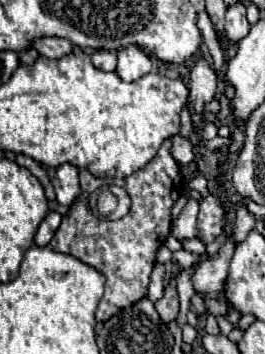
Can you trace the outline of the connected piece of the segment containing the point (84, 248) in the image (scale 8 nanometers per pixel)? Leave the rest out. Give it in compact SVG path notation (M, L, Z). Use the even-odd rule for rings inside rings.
M165 141L157 151L157 155L145 167L141 167L139 171L135 171L125 179L99 179L85 169L79 171L83 195L71 205L71 211L63 217L49 247L61 253L69 253L81 259L83 263L105 273L107 283L105 283L105 295L97 307L97 321L107 321L109 317L117 315L121 309L131 307L133 303L137 303L147 295L155 253L169 235L171 207L177 201L183 187L183 175L179 171L179 165L171 157L169 149L171 149L171 141ZM107 183L115 183L123 187L131 197L131 209L119 221L99 219L87 207L87 193L93 193L97 187Z

